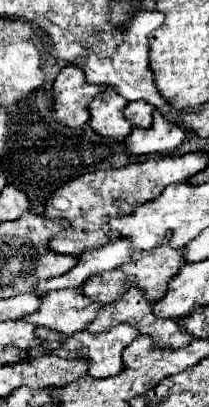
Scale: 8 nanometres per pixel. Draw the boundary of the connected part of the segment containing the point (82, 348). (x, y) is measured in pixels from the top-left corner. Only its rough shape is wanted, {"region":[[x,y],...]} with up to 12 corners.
{"region":[[131,324],[71,336],[39,326],[37,336],[59,340],[59,358],[83,358],[91,378],[123,370],[121,352],[139,336]]}

